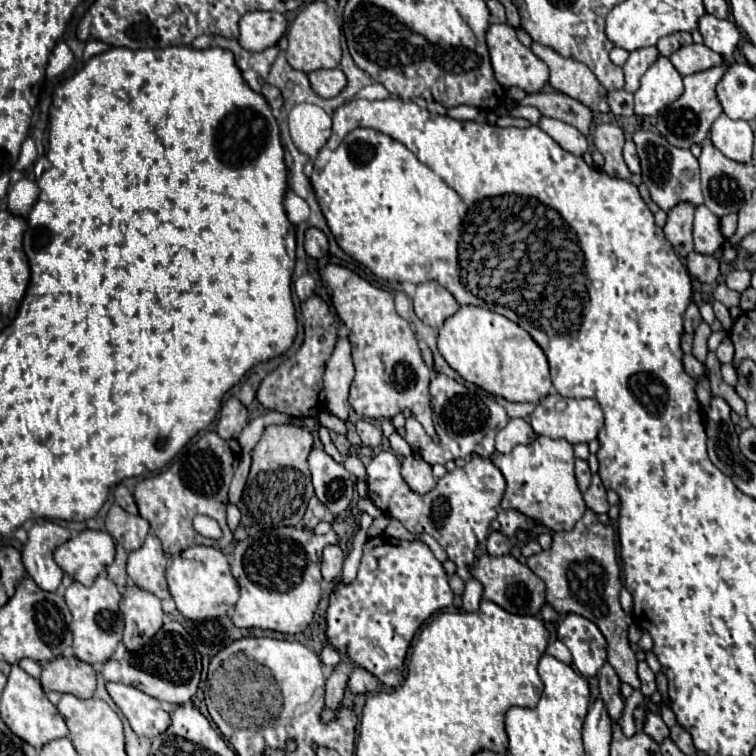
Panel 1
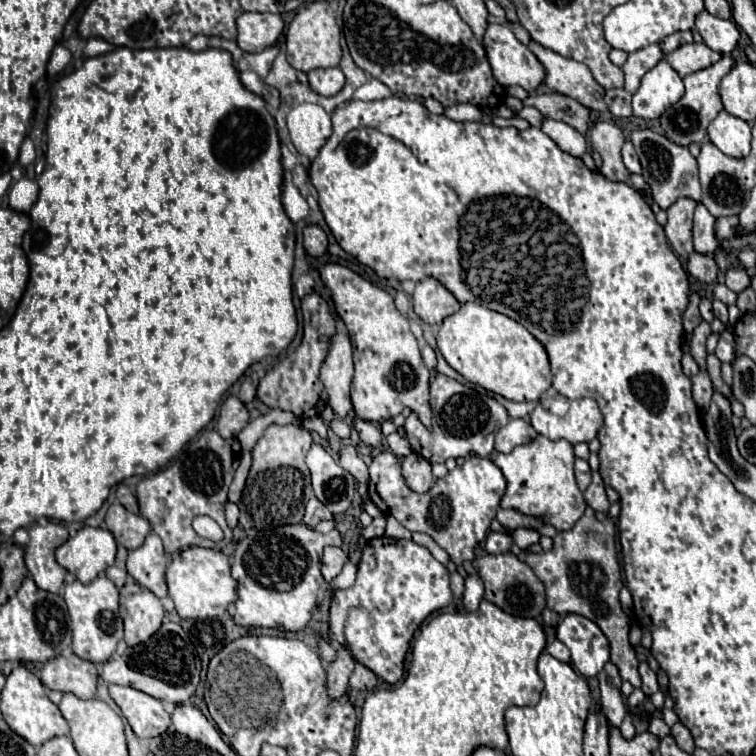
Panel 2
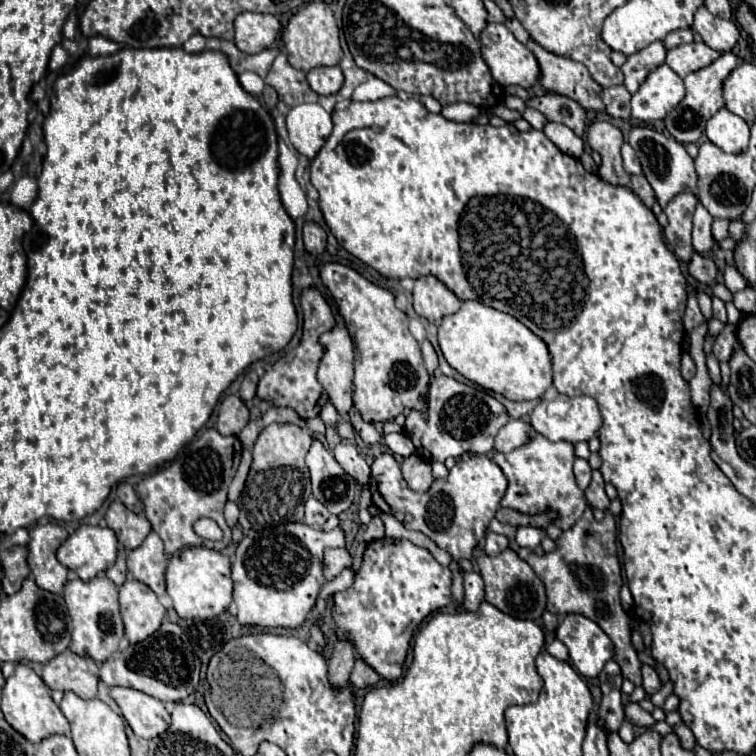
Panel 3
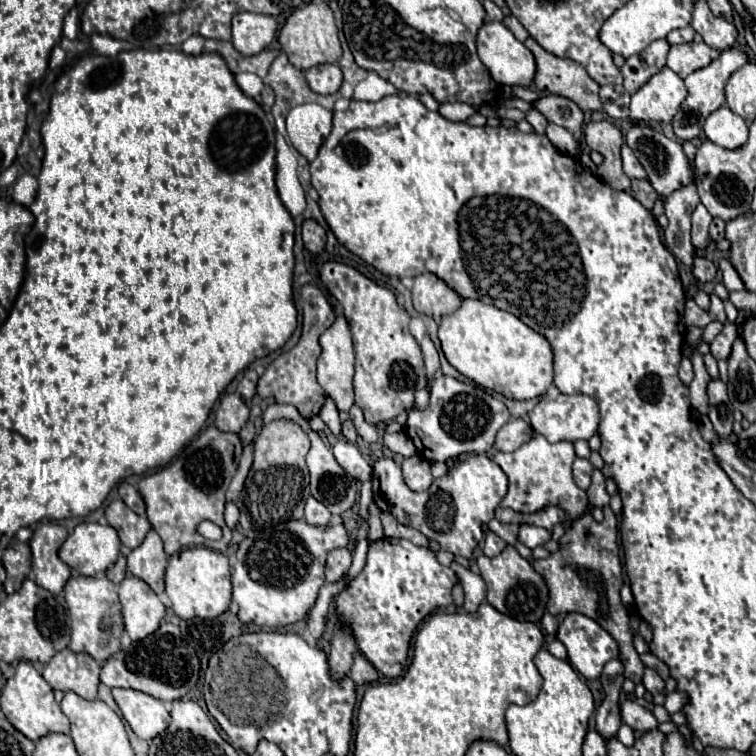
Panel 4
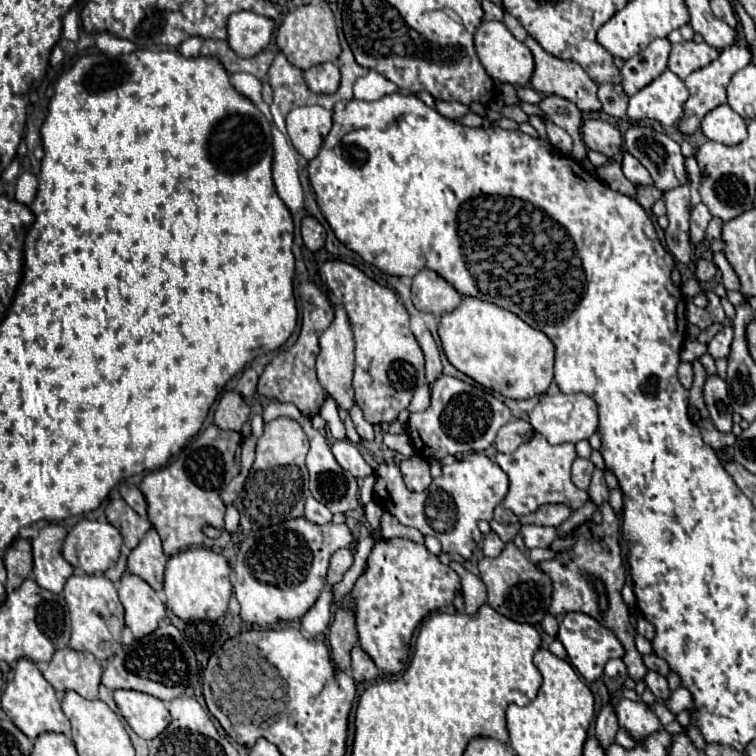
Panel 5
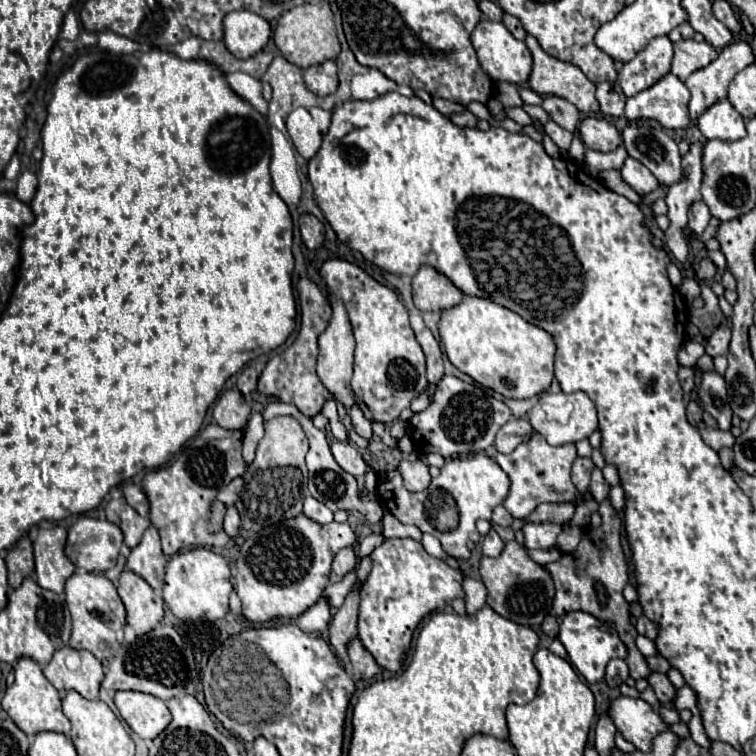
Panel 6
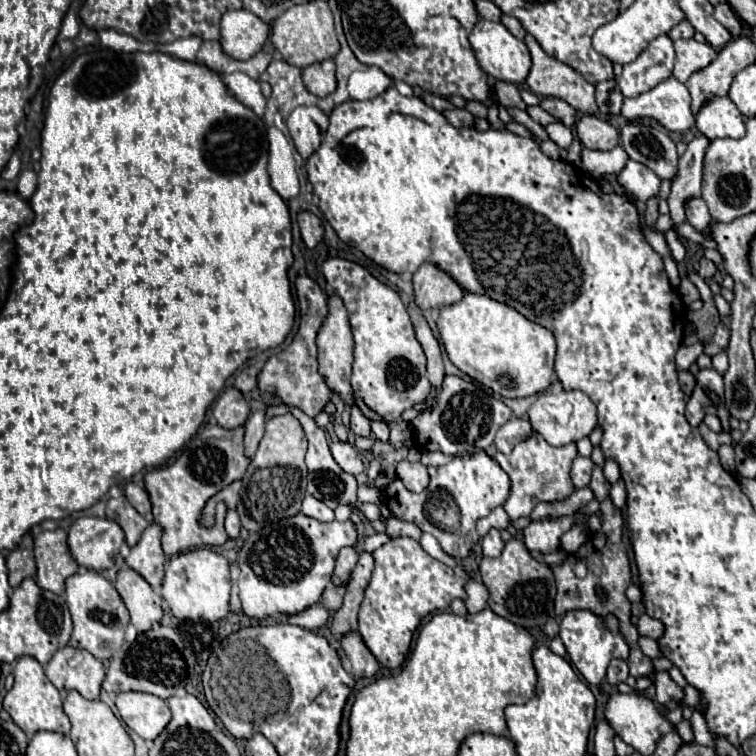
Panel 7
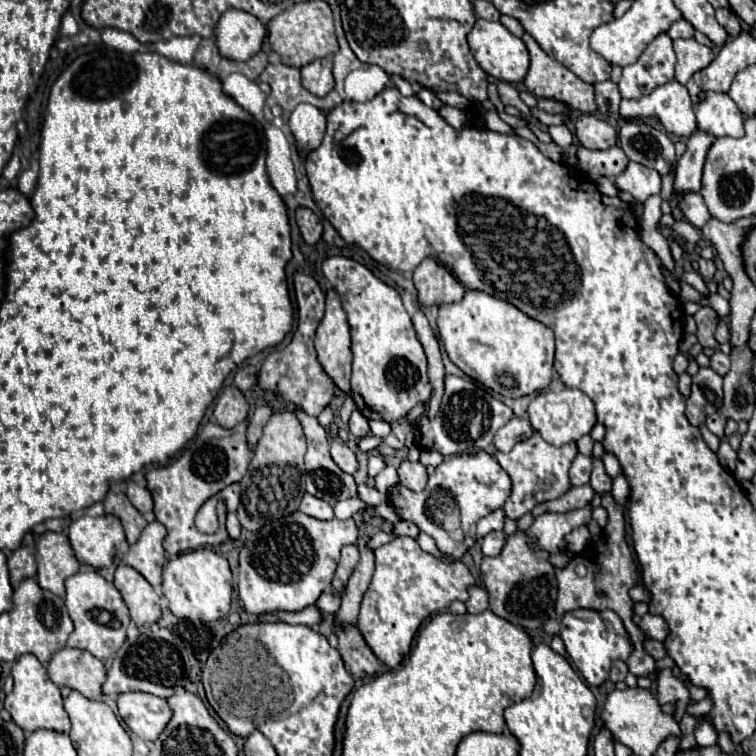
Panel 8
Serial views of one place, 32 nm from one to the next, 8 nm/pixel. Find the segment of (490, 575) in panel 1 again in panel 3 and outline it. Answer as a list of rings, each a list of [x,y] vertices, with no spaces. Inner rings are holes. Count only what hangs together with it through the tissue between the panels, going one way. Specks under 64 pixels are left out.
[[[506,548],[498,556],[486,556],[486,554],[480,556],[478,568],[486,584],[486,602],[490,602],[508,616],[540,622],[542,612],[546,610],[546,588],[526,560],[522,560],[512,548]]]

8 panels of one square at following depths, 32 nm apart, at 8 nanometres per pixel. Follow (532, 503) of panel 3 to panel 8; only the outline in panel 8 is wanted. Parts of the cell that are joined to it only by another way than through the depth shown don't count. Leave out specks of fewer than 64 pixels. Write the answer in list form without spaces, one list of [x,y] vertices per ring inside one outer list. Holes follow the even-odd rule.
[[[534,432],[528,440],[518,442],[510,452],[498,452],[496,454],[498,464],[512,478],[512,494],[504,504],[506,516],[518,520],[524,514],[528,514],[536,504],[548,502],[548,500],[554,500],[554,498],[562,496],[570,488],[568,468],[570,468],[576,454],[578,454],[576,442],[568,442],[564,446],[556,448],[556,446],[548,444],[538,432]]]

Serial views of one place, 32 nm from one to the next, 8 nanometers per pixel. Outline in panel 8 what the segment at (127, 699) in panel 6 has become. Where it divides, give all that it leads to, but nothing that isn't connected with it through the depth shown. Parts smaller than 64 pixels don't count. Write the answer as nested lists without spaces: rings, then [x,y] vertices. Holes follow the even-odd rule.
[[[124,692],[116,700],[126,726],[142,740],[156,740],[170,722],[172,710],[164,698],[146,692]]]

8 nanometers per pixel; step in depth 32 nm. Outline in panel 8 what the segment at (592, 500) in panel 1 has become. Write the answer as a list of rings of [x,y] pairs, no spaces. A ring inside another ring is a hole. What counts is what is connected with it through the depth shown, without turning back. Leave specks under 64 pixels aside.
[[[592,458],[592,462],[594,462],[594,468],[592,468],[590,486],[592,486],[594,492],[598,492],[598,494],[610,492],[610,488],[612,488],[612,478],[606,474],[602,460],[600,460],[600,458]]]

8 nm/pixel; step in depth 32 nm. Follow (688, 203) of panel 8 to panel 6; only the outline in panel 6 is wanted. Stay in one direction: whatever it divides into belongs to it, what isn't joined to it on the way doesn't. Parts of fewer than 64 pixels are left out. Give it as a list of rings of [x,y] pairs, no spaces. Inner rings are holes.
[[[702,200],[694,202],[694,204],[688,208],[688,224],[690,224],[690,228],[692,228],[696,234],[702,234],[702,232],[706,230],[710,218],[712,218],[712,216],[710,216],[710,210],[708,210],[708,206],[706,206]]]

